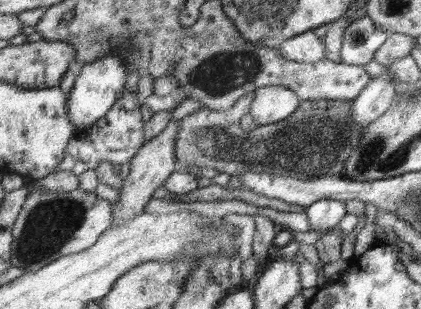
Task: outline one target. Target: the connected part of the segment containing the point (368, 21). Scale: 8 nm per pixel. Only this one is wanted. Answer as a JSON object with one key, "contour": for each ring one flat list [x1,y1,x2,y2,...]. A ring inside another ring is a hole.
{"contour":[[368,16,352,21,343,34,340,63,363,67,372,62,387,37,388,34]]}

